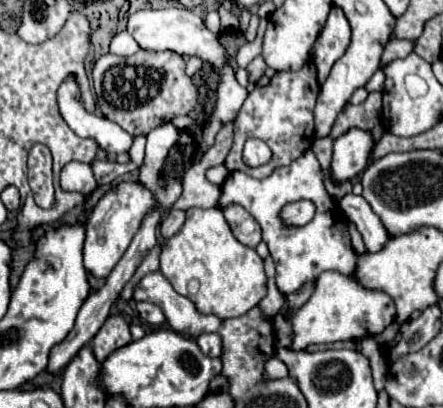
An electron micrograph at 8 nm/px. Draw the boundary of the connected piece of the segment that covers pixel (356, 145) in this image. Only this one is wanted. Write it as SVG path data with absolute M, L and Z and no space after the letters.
M351 128L343 136L351 138L351 142L343 142L343 140L335 142L335 156L333 156L333 164L331 164L331 174L333 174L333 180L337 180L337 182L351 180L359 172L363 172L363 168L369 164L369 152L373 148L371 132Z

